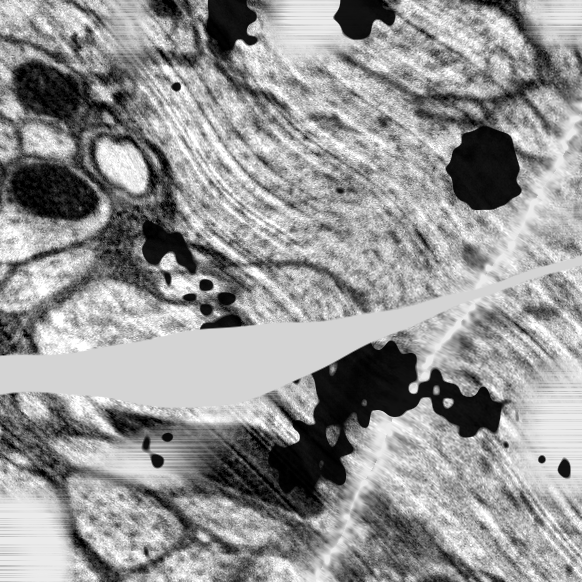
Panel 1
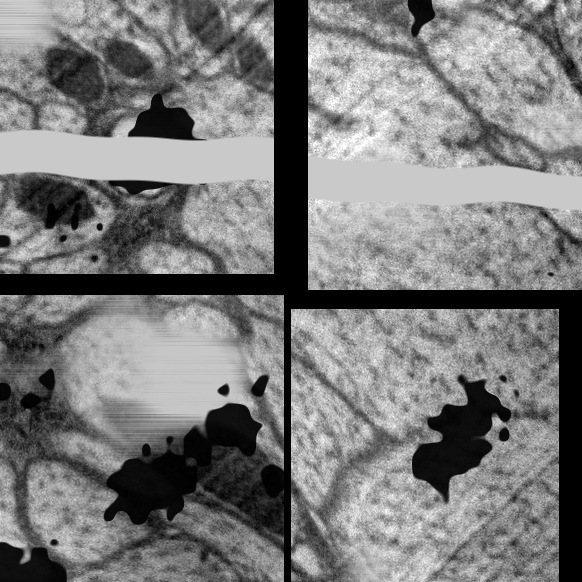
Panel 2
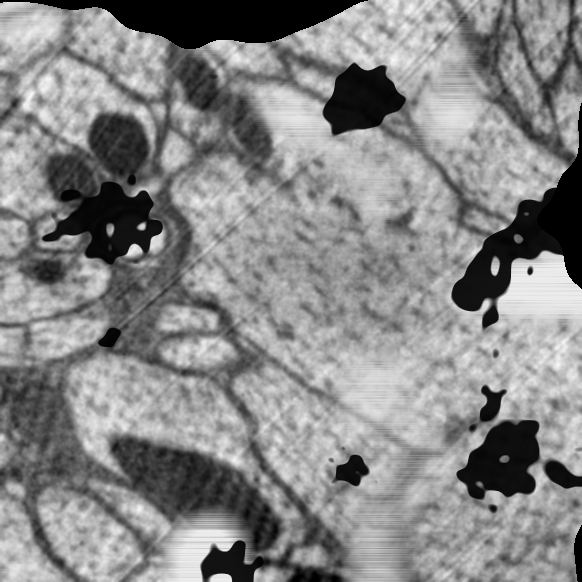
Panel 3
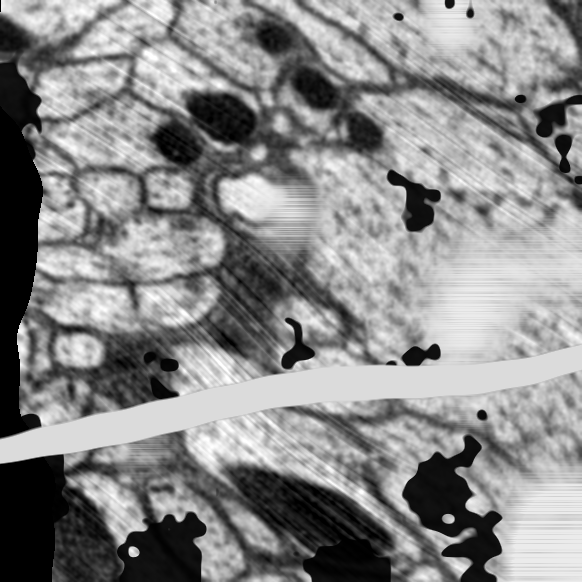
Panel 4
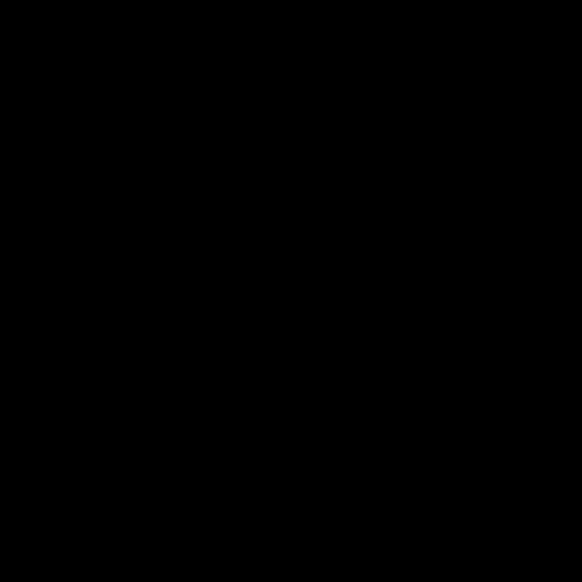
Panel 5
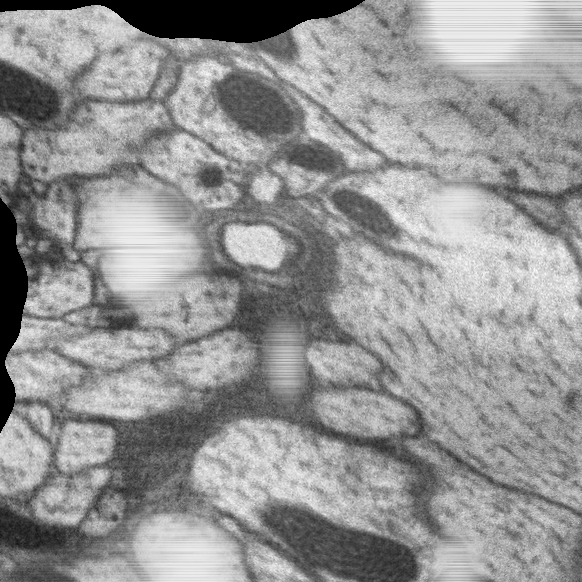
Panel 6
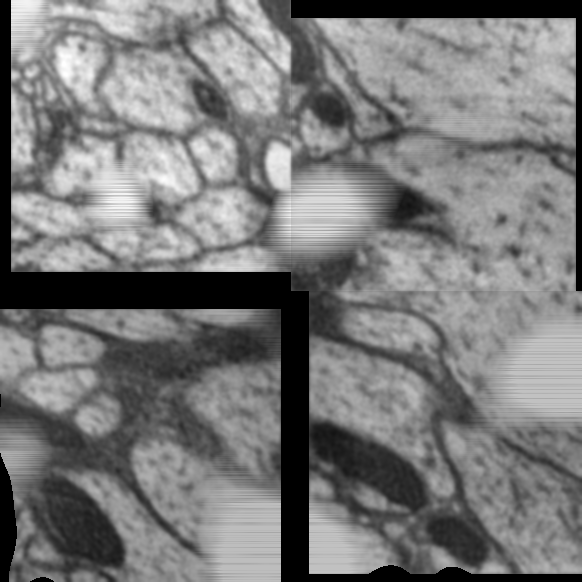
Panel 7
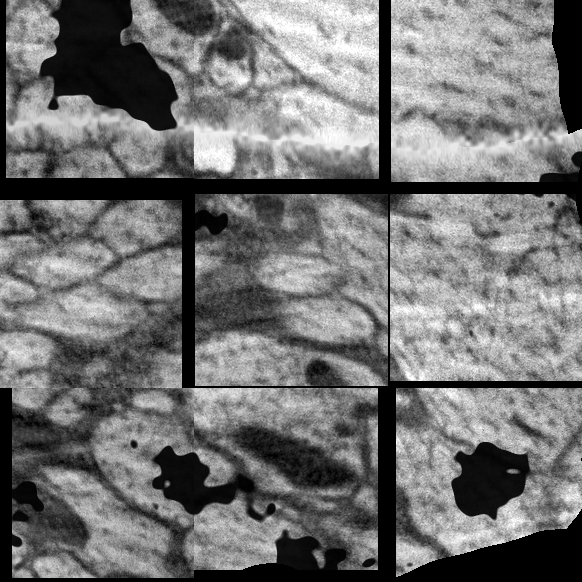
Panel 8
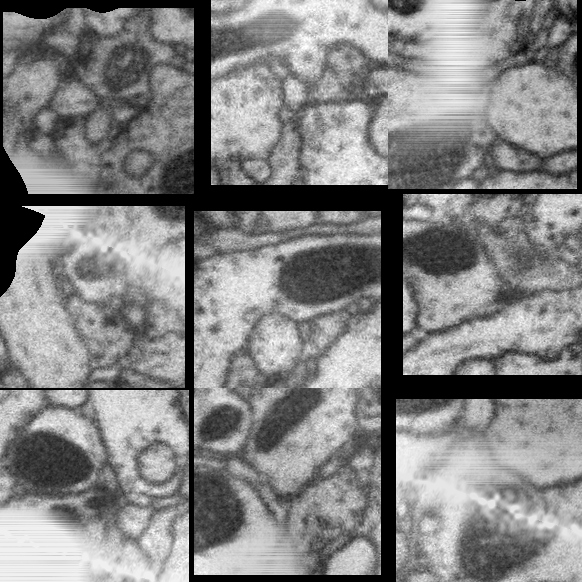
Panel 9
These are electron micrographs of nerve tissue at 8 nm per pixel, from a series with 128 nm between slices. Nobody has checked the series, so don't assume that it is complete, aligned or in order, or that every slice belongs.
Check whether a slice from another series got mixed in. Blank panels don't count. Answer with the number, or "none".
9

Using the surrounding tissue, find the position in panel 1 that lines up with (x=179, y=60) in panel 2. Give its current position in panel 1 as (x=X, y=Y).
(x=160, y=58)

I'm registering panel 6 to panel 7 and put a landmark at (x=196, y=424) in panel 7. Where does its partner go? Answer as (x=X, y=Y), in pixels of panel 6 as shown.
(x=218, y=489)

